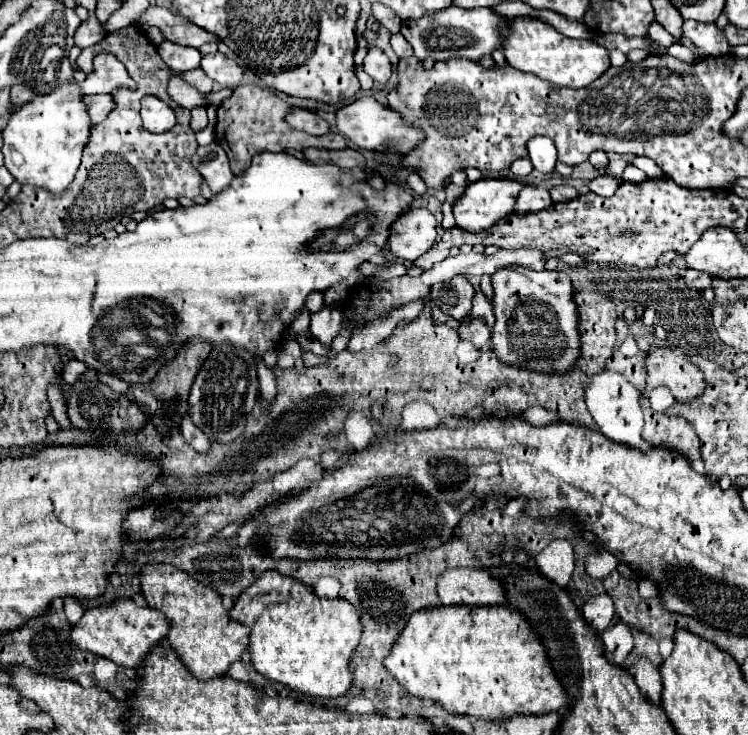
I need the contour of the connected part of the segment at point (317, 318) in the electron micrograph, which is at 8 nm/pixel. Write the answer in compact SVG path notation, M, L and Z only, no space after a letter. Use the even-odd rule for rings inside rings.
M322 307L320 311L310 315L310 333L326 347L330 349L332 339L338 335L342 327L344 311L340 307Z

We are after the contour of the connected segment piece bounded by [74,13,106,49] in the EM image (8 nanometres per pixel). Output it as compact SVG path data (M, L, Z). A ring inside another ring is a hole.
M90 13L90 19L86 23L82 23L74 35L74 43L81 49L88 45L96 45L98 41L102 41L104 37L104 27L98 23L98 19L94 19L94 13Z

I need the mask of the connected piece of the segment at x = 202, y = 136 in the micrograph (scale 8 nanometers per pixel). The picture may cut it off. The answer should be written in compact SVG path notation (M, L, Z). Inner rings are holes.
M207 125L203 130L196 133L196 140L198 145L206 146L215 141L214 126Z

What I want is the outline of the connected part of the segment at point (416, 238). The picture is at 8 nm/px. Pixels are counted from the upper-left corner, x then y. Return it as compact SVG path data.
M410 209L390 227L388 249L404 261L418 259L434 243L436 219L428 209Z

